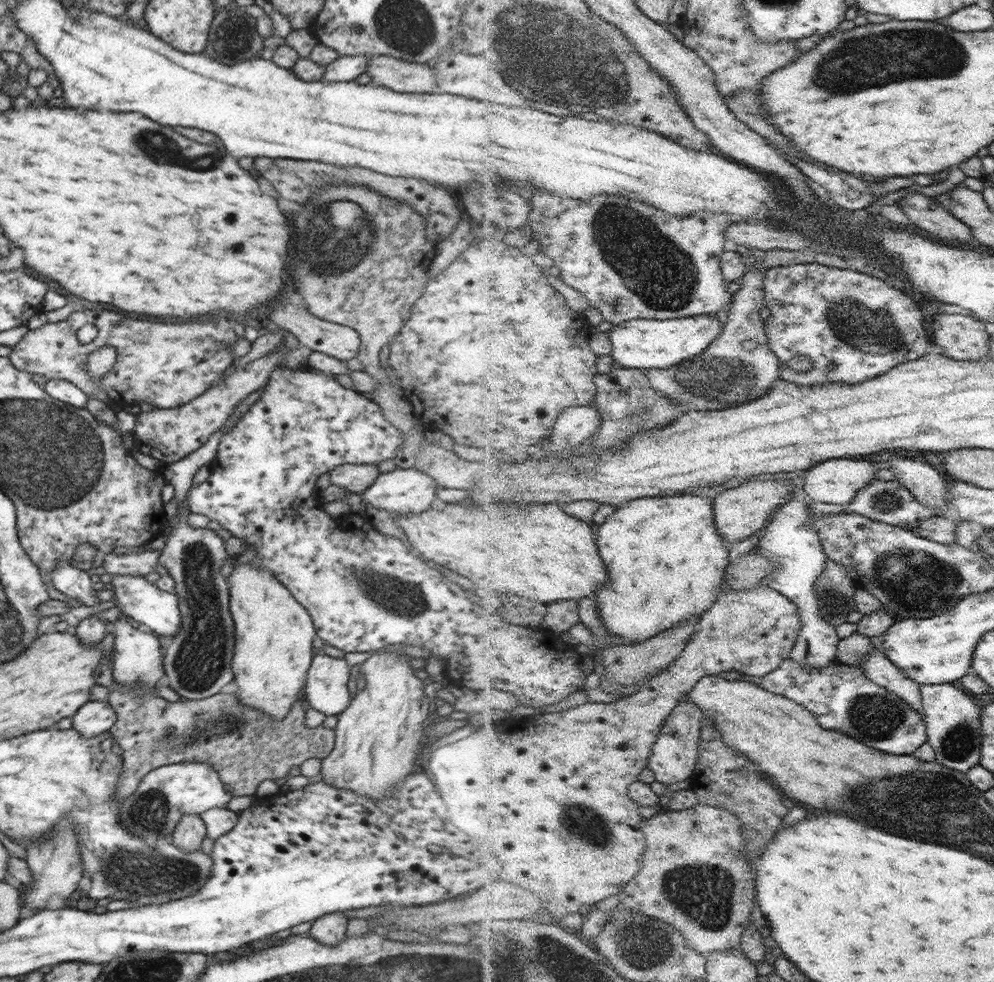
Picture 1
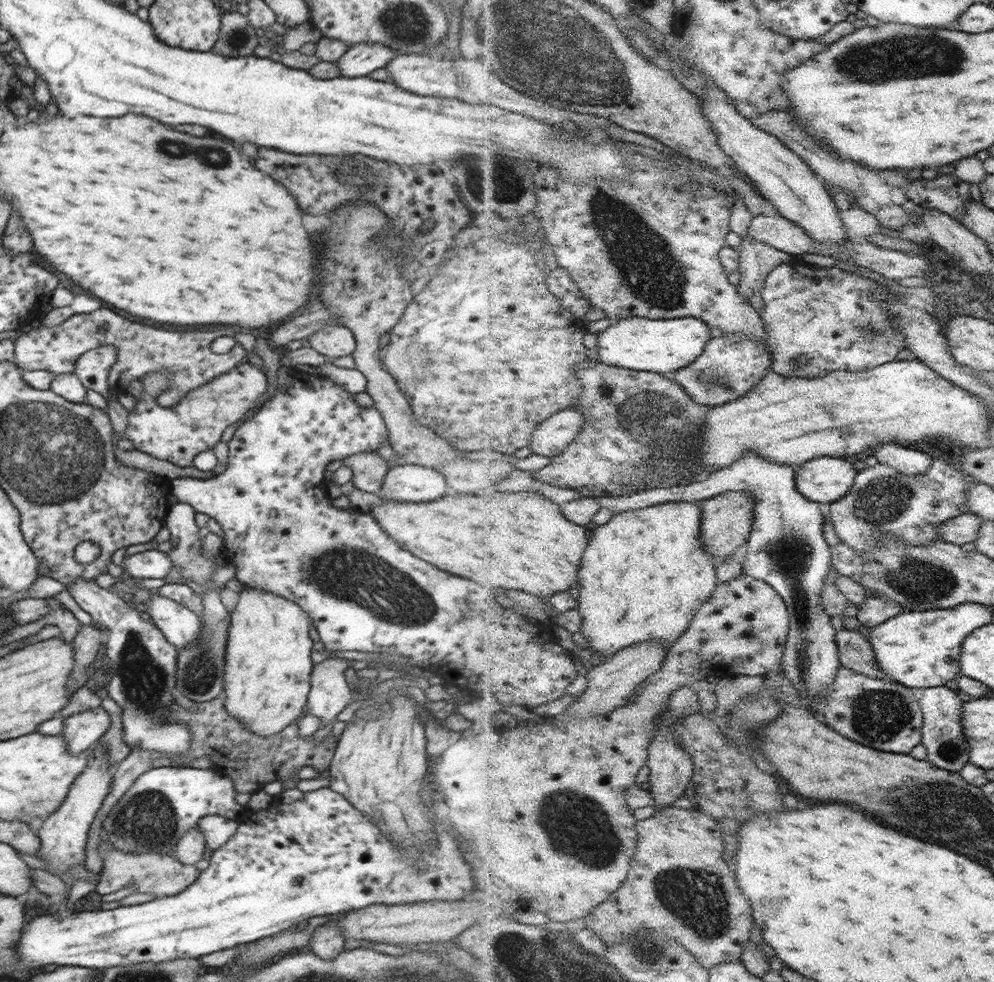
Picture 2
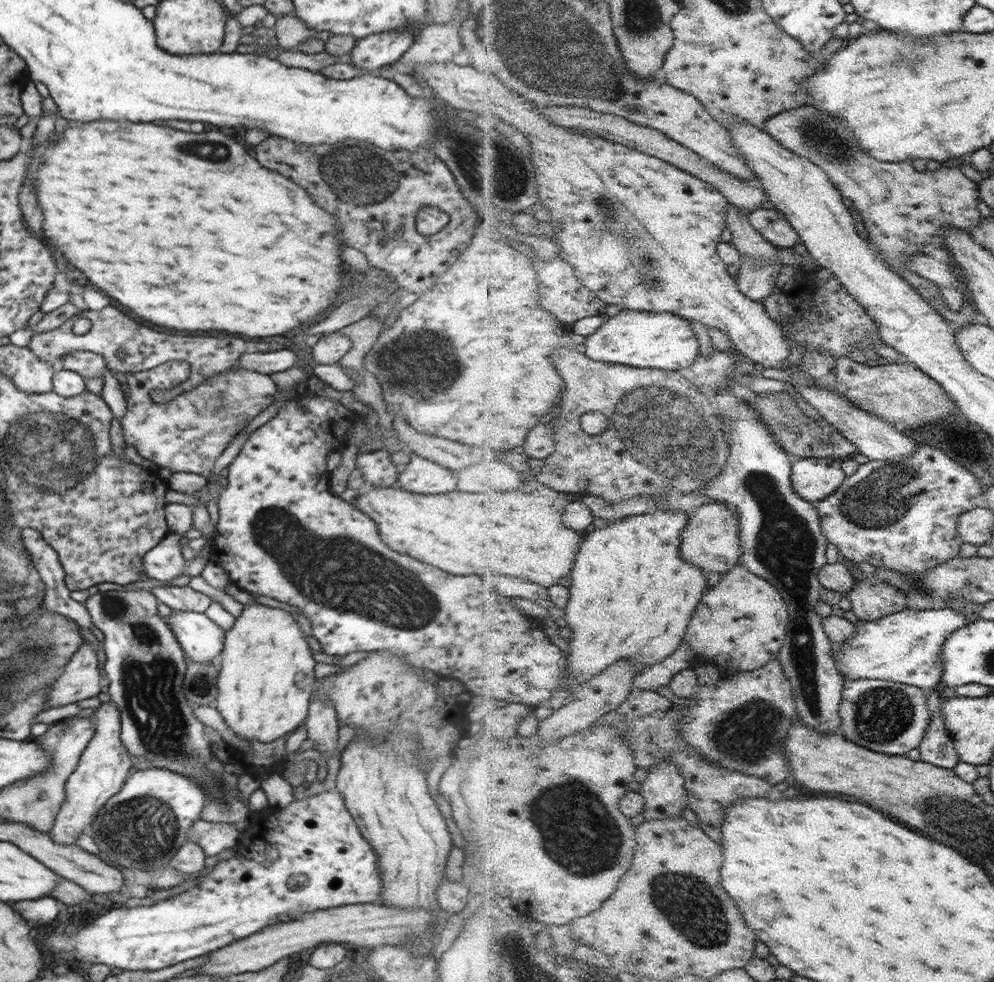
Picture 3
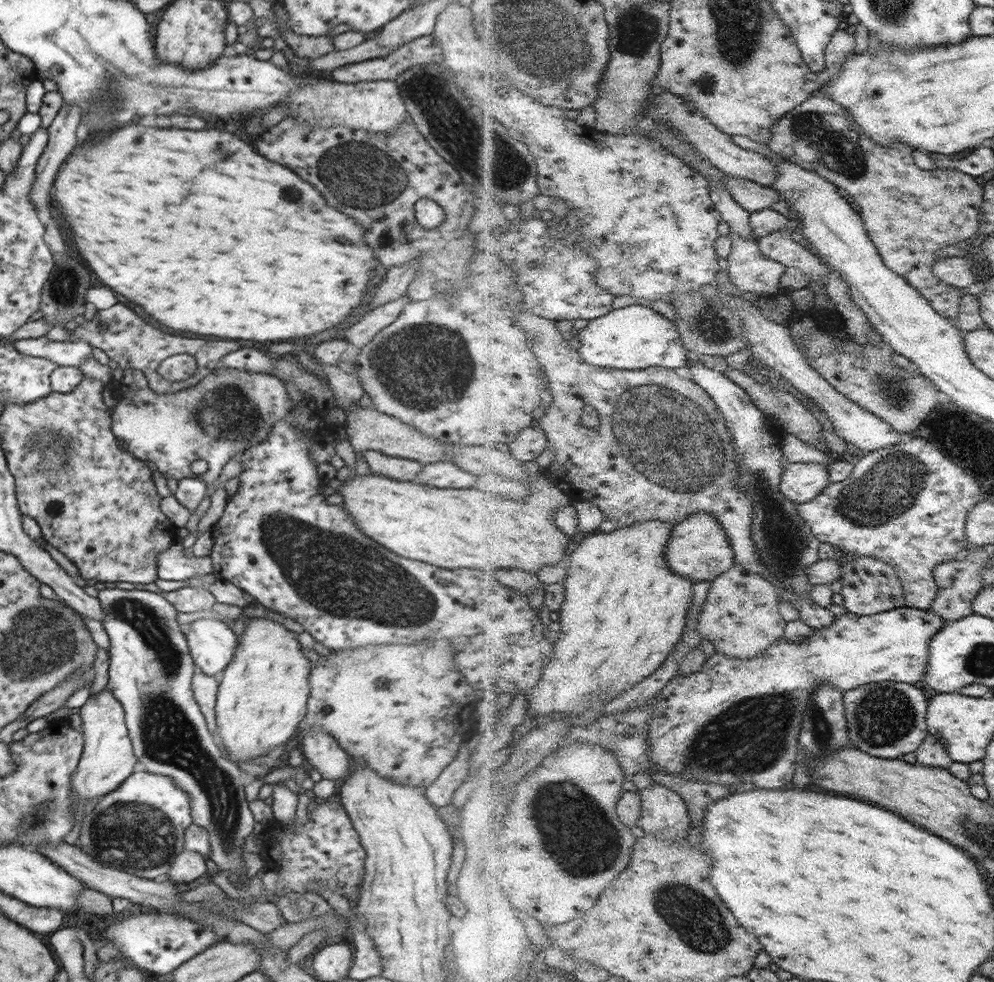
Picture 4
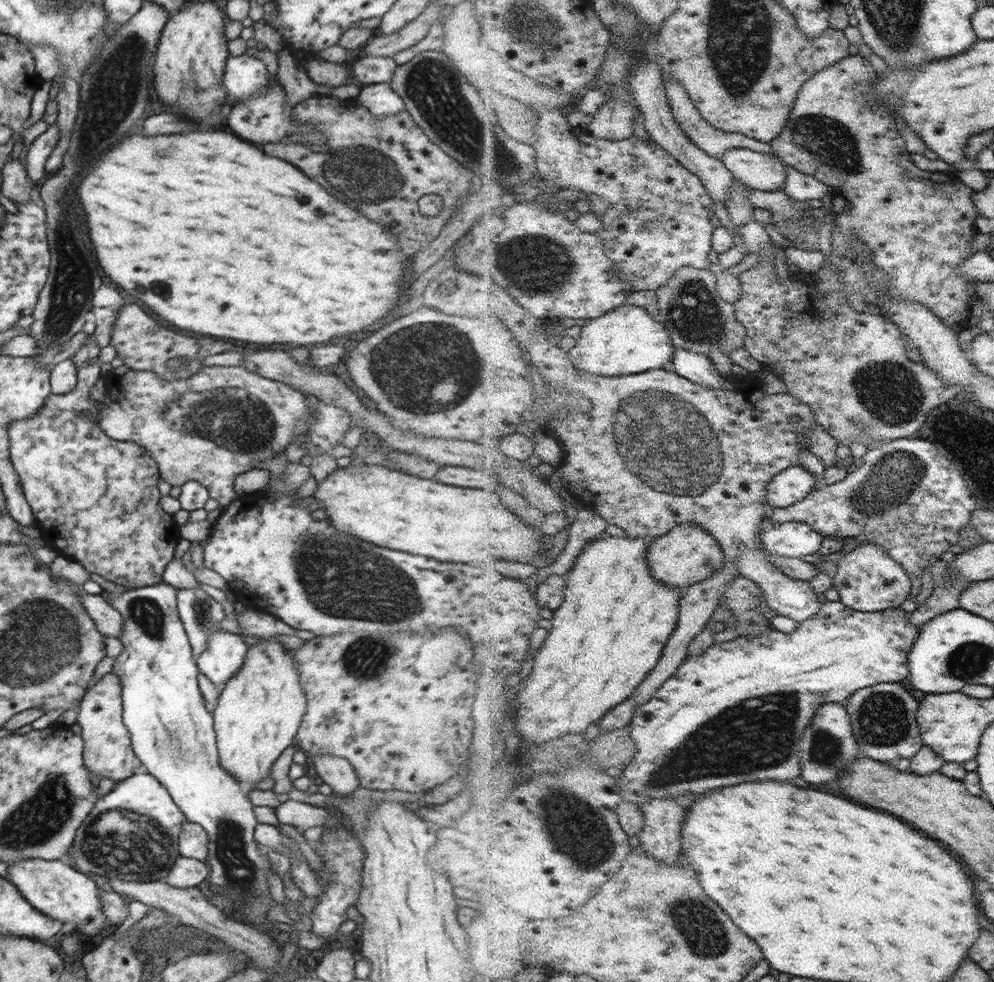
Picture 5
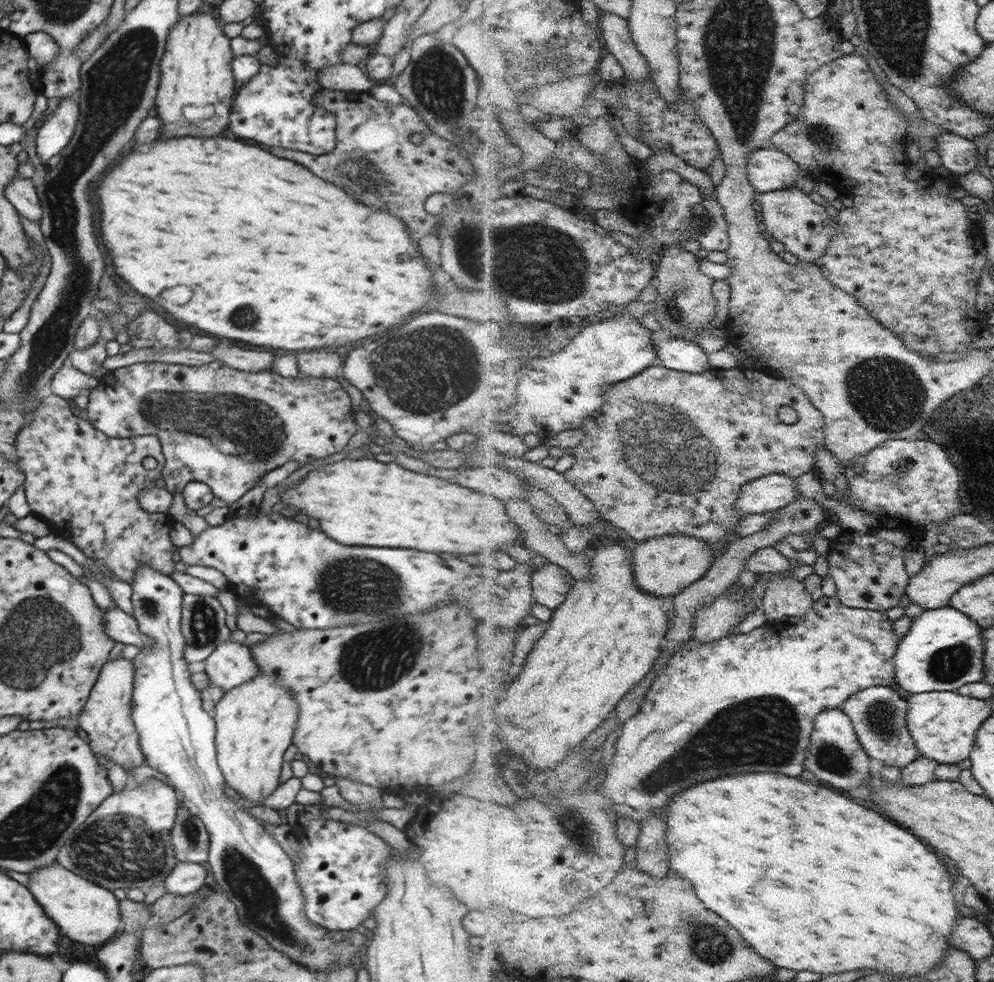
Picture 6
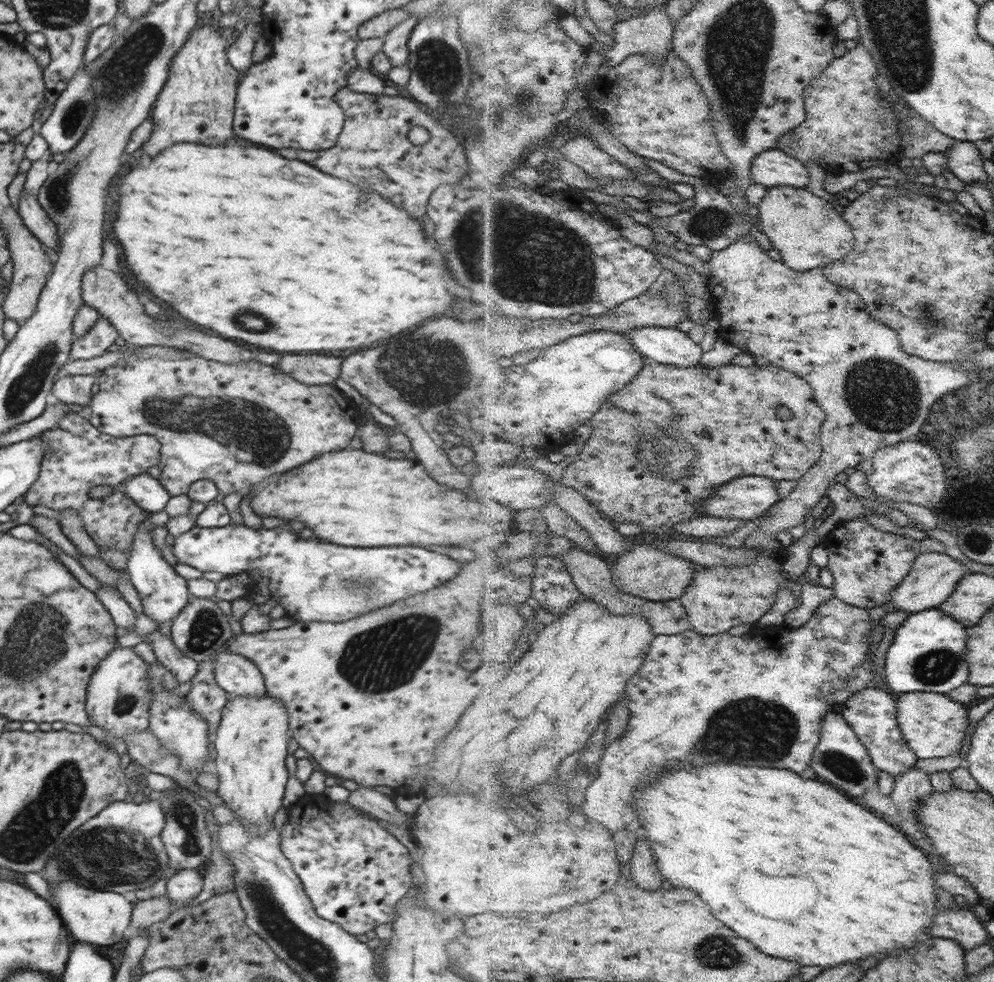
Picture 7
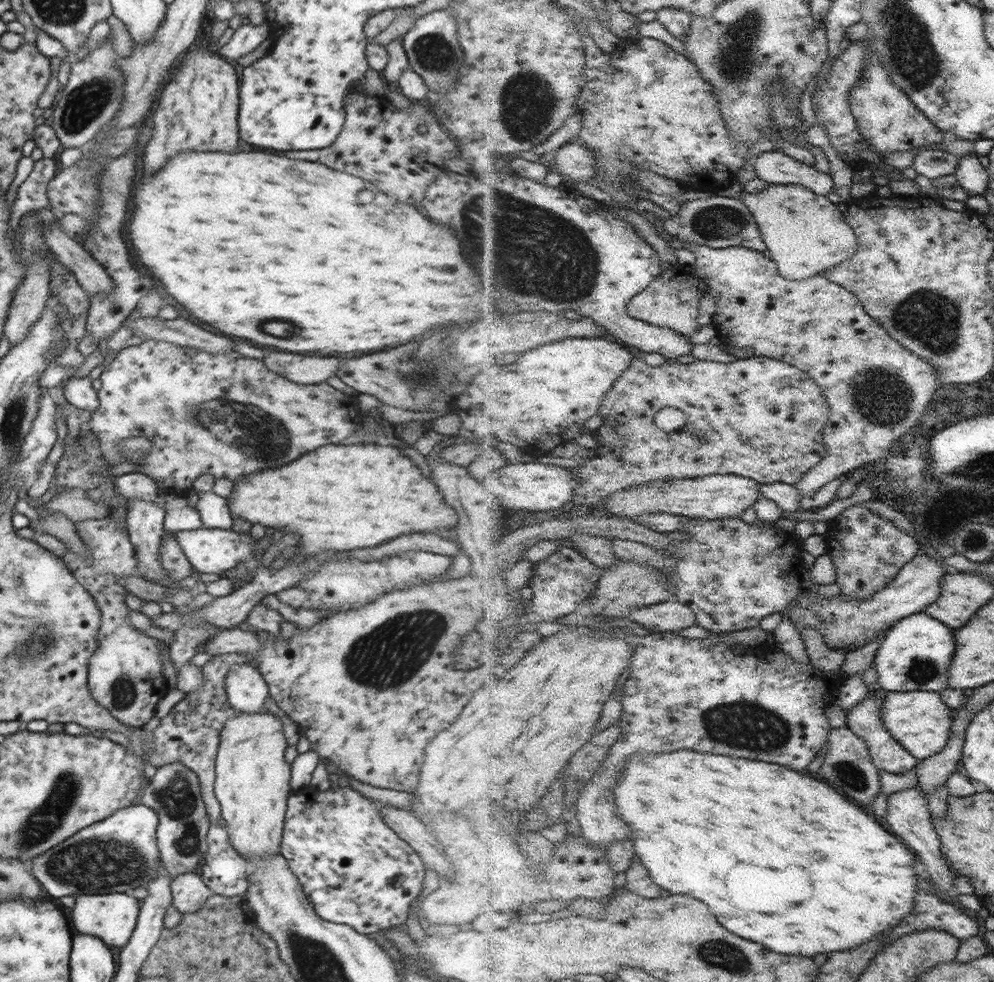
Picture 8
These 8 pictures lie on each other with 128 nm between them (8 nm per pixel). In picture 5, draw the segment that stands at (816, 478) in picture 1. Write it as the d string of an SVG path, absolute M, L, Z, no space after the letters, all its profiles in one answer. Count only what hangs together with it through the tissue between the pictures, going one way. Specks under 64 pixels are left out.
M793 466L778 476L770 483L767 504L770 508L788 508L802 502L809 497L818 487L820 482L816 476L804 468Z

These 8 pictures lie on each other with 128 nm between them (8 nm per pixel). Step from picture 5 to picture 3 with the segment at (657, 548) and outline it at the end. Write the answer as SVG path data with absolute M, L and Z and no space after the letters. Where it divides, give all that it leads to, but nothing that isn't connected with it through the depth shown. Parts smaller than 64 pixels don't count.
M714 501L701 506L691 515L689 526L683 534L682 552L685 559L704 567L707 574L716 571L726 573L736 568L742 563L744 549L741 528L741 516L734 504Z

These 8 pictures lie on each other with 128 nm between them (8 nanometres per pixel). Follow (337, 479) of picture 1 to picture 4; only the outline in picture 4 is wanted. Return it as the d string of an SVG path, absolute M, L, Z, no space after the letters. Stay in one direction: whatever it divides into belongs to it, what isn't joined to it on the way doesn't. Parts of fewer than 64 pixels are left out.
M366 450L361 456L373 474L387 476L392 480L414 481L424 463L407 458L386 456L376 450Z

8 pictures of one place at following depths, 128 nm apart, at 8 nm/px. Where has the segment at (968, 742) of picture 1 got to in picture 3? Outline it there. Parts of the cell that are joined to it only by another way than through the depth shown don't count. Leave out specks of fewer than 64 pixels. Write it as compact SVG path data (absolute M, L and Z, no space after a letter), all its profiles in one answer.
M928 690L927 707L932 712L932 724L928 725L925 740L919 750L922 760L944 769L954 769L959 758L954 748L954 739L950 736L942 714L941 708L946 696L940 696L940 694L946 694L946 692Z

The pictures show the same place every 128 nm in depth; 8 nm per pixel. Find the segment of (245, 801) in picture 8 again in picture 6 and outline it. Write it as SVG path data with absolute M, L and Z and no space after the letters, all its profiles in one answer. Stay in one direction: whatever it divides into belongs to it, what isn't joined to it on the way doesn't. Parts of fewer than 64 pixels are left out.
M260 668L253 679L225 691L224 696L216 705L214 720L217 763L224 775L227 787L234 789L243 798L264 806L264 800L280 786L280 775L284 762L282 756L288 746L293 744L298 711L298 703L295 701L291 689L282 686L274 675L262 671Z

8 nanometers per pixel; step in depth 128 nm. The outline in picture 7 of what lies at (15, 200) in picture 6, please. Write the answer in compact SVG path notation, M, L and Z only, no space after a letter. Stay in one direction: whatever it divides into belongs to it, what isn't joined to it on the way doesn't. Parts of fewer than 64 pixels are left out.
M22 191L19 195L18 212L30 232L46 246L58 250L57 226L40 206L37 197Z

